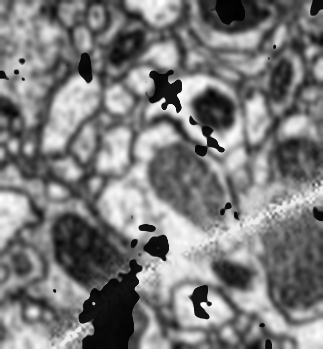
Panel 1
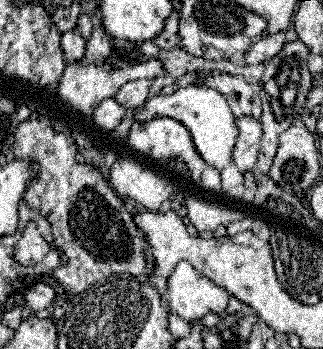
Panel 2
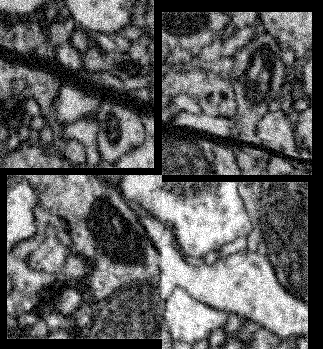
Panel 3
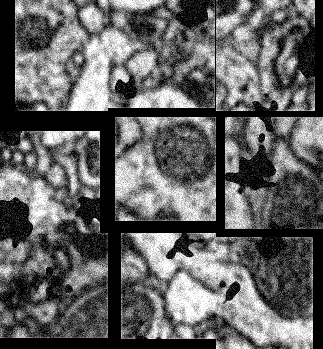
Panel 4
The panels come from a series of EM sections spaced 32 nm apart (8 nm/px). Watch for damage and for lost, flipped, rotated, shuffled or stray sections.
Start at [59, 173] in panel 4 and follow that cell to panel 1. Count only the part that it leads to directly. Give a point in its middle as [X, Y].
[69, 170]

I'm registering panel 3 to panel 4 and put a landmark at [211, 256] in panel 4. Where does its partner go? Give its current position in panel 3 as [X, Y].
[206, 271]

